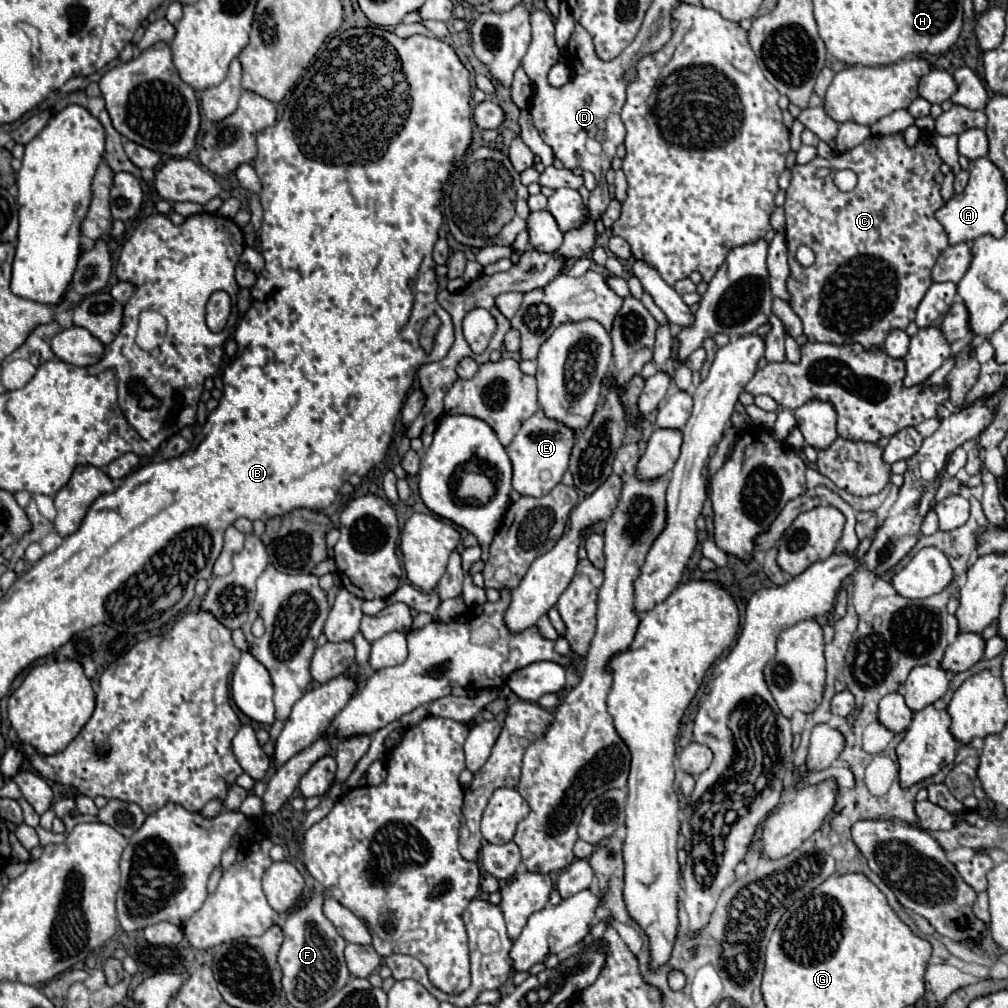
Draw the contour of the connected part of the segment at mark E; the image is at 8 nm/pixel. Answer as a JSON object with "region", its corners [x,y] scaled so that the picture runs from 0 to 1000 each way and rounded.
{"region":[[[536,408],[530,410],[524,418],[520,418],[510,438],[502,443],[502,449],[510,463],[510,471],[508,471],[510,487],[526,493],[538,493],[546,489],[550,481],[556,479],[558,471],[563,465],[567,441],[569,441],[569,434],[565,426],[560,426],[560,422],[552,422],[552,418],[544,418]]]}

